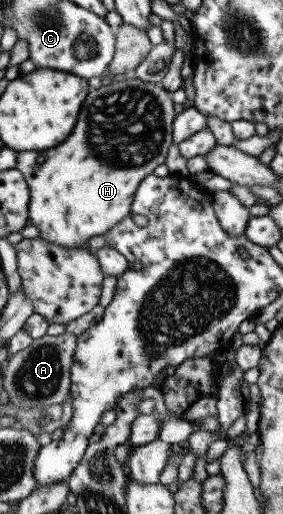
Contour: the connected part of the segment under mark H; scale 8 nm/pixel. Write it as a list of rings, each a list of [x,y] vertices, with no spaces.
[[[131,75],[125,80],[104,82],[99,88],[93,89],[93,91],[87,95],[87,99],[85,99],[85,103],[83,103],[83,107],[81,107],[79,119],[77,119],[77,123],[75,123],[73,133],[69,135],[69,139],[67,139],[65,143],[61,143],[59,147],[53,147],[53,149],[49,149],[49,151],[43,151],[43,153],[41,153],[43,159],[39,159],[39,155],[33,152],[17,153],[16,168],[23,173],[30,189],[30,224],[35,225],[35,227],[39,229],[39,238],[45,239],[45,241],[49,241],[49,243],[53,243],[53,245],[59,245],[59,247],[67,247],[67,249],[75,249],[75,247],[77,247],[77,249],[80,249],[91,237],[95,237],[95,235],[103,236],[109,229],[113,229],[121,219],[129,216],[133,196],[135,196],[139,184],[141,184],[148,175],[153,173],[157,165],[165,163],[167,151],[172,144],[172,128],[175,117],[176,113],[174,111],[171,92],[167,91],[167,89],[163,88],[158,83],[146,82],[135,77],[135,75]]]

